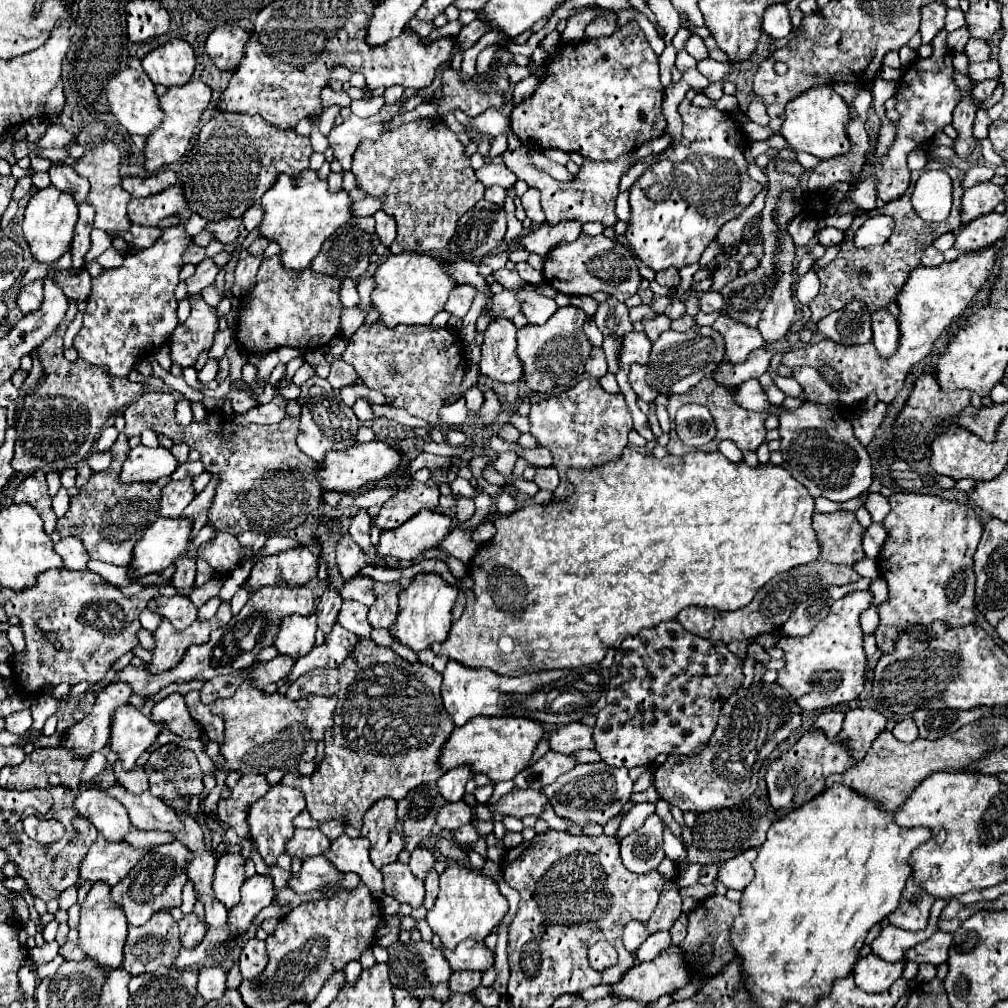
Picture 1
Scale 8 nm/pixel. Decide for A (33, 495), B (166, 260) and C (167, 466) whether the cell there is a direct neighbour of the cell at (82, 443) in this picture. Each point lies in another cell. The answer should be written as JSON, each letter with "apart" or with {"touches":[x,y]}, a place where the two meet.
{"A":{"touches":[38,470]},"B":{"touches":[103,368]},"C":"apart"}

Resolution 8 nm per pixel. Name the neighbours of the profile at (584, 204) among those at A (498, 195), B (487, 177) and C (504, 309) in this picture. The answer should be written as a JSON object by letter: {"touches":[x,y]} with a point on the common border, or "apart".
{"A":"apart","B":{"touches":[510,169]},"C":"apart"}

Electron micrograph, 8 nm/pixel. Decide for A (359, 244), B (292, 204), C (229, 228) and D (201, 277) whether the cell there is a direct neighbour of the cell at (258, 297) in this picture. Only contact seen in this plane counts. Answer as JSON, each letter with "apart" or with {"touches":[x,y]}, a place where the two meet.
{"A":{"touches":[325,274]},"B":{"touches":[290,268]},"C":"apart","D":"apart"}

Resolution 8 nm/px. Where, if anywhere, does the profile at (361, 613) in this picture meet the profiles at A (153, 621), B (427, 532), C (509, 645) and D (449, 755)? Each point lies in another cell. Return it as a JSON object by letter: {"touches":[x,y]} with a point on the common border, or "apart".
{"A":"apart","B":"apart","C":"apart","D":"apart"}

